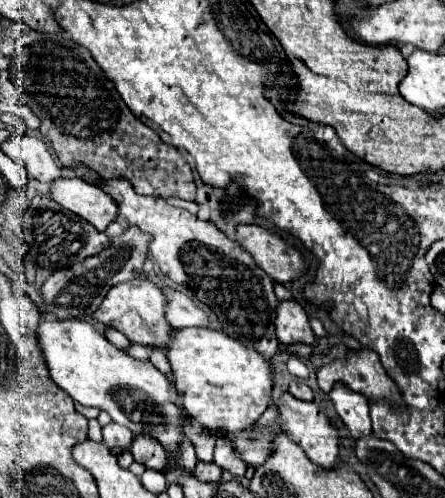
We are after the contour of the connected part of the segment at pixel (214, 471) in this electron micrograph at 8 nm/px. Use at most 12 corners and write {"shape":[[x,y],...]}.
{"shape":[[197,462],[195,474],[199,480],[217,482],[221,468],[217,464]]}

